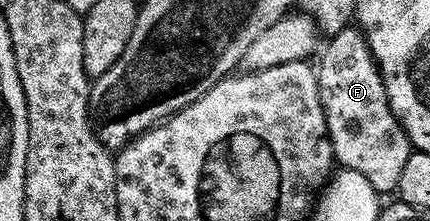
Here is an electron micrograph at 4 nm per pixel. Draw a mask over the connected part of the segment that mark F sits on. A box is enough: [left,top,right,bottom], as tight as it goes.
[316,25,411,193]

